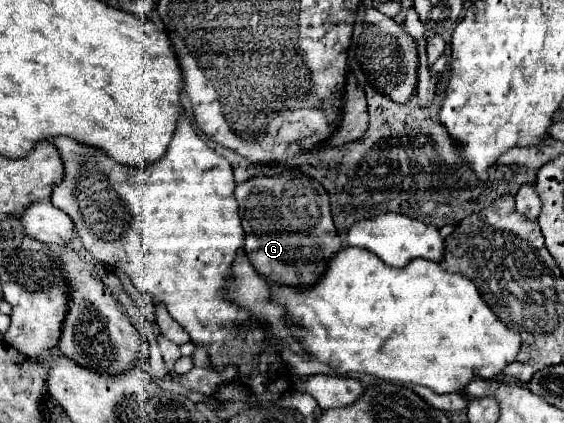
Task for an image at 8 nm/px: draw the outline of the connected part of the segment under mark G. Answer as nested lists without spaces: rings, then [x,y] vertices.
[[[284,168],[284,172],[276,176],[248,178],[236,184],[234,198],[240,204],[246,254],[256,272],[272,282],[292,286],[314,284],[324,272],[328,258],[342,248],[326,188],[300,168]]]

